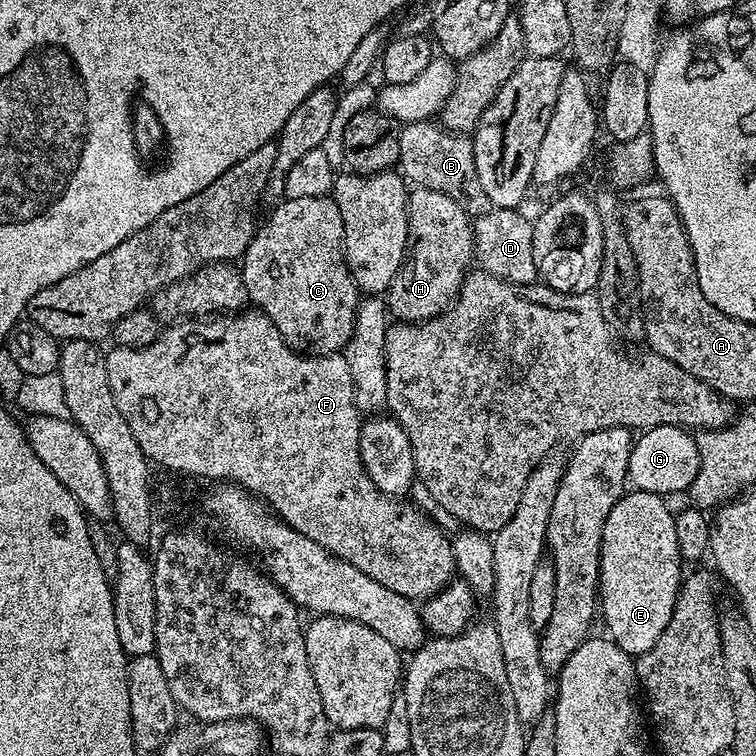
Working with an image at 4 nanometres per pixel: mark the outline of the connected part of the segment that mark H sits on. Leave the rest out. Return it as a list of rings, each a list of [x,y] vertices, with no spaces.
[[[413,187],[408,193],[408,250],[404,264],[386,293],[387,311],[400,322],[433,320],[435,316],[448,311],[460,294],[464,277],[468,275],[473,263],[475,250],[472,220],[462,210],[462,206],[458,206],[454,198],[446,198],[446,194],[438,194],[438,190]]]

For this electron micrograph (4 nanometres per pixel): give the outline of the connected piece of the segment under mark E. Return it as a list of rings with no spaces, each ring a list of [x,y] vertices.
[[[625,491],[618,503],[610,510],[606,526],[600,539],[600,595],[598,610],[602,615],[602,624],[608,627],[607,635],[630,657],[638,657],[666,630],[670,614],[674,614],[676,599],[682,583],[682,557],[678,546],[678,530],[673,509],[668,509],[669,501],[658,494],[649,492]]]

